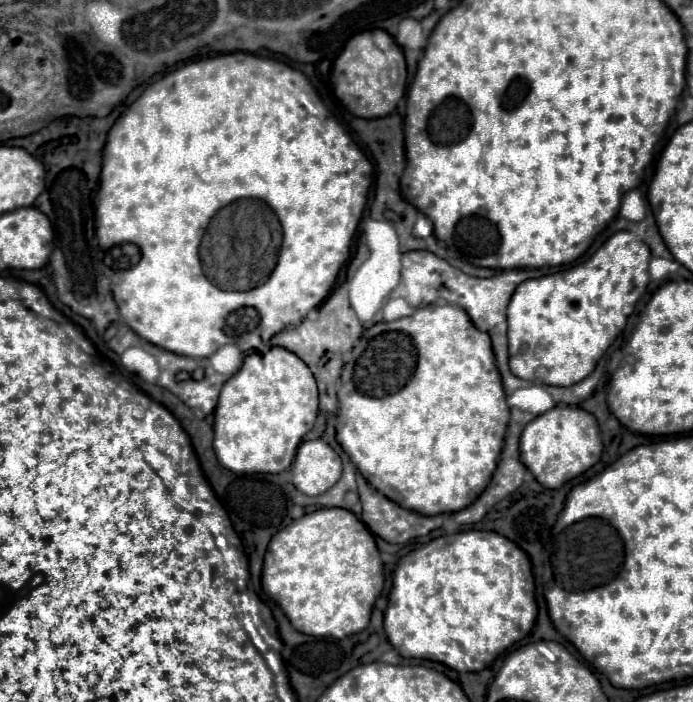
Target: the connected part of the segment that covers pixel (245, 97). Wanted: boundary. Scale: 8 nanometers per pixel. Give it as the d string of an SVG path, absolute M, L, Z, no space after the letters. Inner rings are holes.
M246 52L219 54L185 64L181 69L166 73L152 82L143 91L143 95L133 103L133 107L109 131L109 139L103 149L101 191L95 213L97 239L101 247L101 267L105 277L111 281L111 291L125 323L145 341L171 353L195 359L209 357L219 347L235 343L237 337L225 333L225 321L233 311L241 307L257 309L261 319L261 341L265 343L269 343L269 339L281 329L297 325L307 315L309 309L323 303L323 299L331 291L331 285L337 279L341 263L346 263L350 258L350 245L355 227L367 204L367 193L374 177L372 163L361 153L361 149L359 151L357 149L359 147L355 145L355 141L326 108L310 80L300 71L273 59ZM201 243L215 243L215 249L211 245L211 249L205 251L203 255Z

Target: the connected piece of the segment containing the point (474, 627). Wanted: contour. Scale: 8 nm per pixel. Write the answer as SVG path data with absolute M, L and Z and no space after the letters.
M465 531L429 541L399 559L385 611L389 643L403 655L439 661L455 671L481 671L533 629L537 617L535 581L529 557L495 531Z

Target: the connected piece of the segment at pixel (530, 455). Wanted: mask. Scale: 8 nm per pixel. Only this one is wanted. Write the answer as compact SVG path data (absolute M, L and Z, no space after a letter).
M555 406L525 425L519 451L521 461L543 487L559 489L563 483L585 473L601 459L603 443L597 419L591 413L576 406Z

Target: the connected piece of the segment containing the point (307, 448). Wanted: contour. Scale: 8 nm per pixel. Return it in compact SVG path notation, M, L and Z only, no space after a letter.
M321 439L303 441L291 465L291 475L293 485L301 493L317 497L339 481L341 457L331 449L329 443Z

